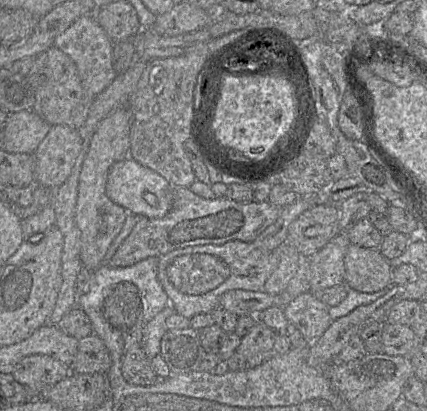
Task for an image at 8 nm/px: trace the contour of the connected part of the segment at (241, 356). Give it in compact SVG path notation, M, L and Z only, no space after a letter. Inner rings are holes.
M257 323L249 334L241 338L241 343L227 360L230 371L246 371L260 366L275 353L277 335L269 327Z

